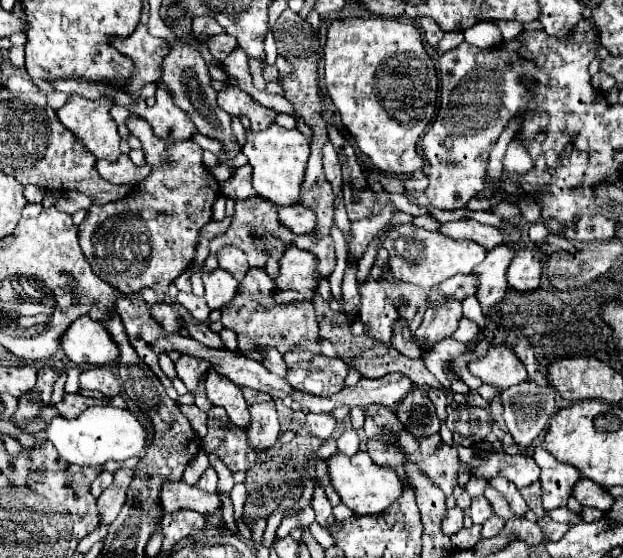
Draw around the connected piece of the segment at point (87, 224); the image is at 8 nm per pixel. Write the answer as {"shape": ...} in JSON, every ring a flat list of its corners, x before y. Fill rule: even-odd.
{"shape":[[136,115,126,119,126,127,140,139,146,161,154,169,130,189,126,199,88,209,88,217,80,223,80,247,92,271,116,291,138,293,144,287,152,287,158,293,166,293,168,285,190,269,200,229,212,221,212,205,220,185,204,167,202,149,194,141,166,145],[166,159,170,165,164,165]]}

